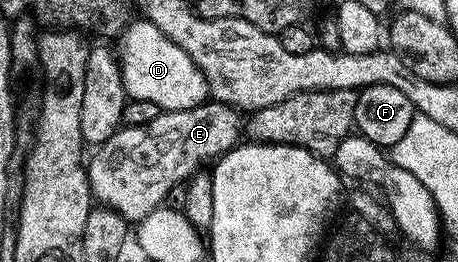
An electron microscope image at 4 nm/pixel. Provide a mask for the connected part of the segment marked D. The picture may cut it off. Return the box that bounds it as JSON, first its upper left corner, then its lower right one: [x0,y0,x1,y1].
[120,18,210,112]

